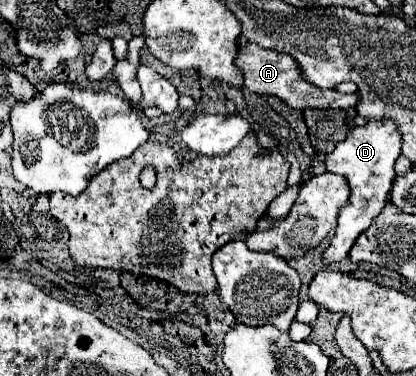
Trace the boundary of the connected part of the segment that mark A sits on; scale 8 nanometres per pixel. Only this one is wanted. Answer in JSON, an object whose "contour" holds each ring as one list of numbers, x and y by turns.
{"contour":[[250,42,248,46,244,46,244,50,238,52,236,66,240,66,244,70,244,88,248,88,254,94,278,96,288,106,298,108,298,110,306,110,306,108,354,108,360,102,358,92,342,94,338,90,324,90,324,88,310,84,304,78,300,64,292,56,288,56,284,52,280,54,276,50,266,50,254,42]]}

